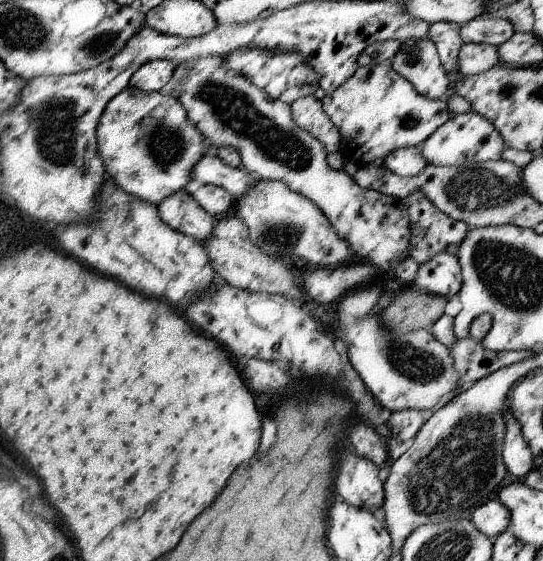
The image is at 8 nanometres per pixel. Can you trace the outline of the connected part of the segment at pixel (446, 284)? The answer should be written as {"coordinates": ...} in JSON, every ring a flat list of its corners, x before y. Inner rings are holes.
{"coordinates":[[438,253,425,265,420,265,414,287,433,295,447,298,460,292,462,286,461,266,457,255]]}

